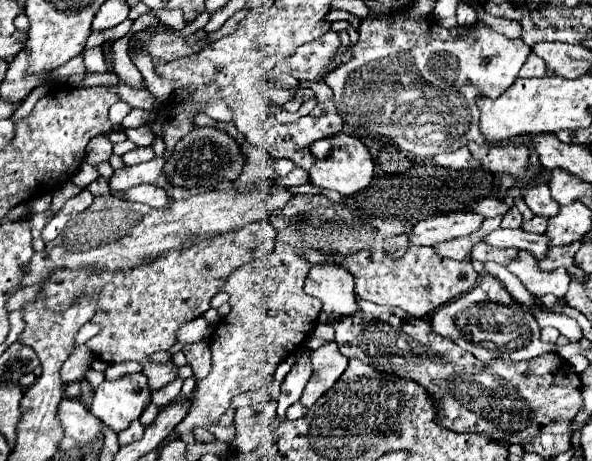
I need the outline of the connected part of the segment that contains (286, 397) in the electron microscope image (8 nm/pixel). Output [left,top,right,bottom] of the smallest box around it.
[278,350,312,420]

